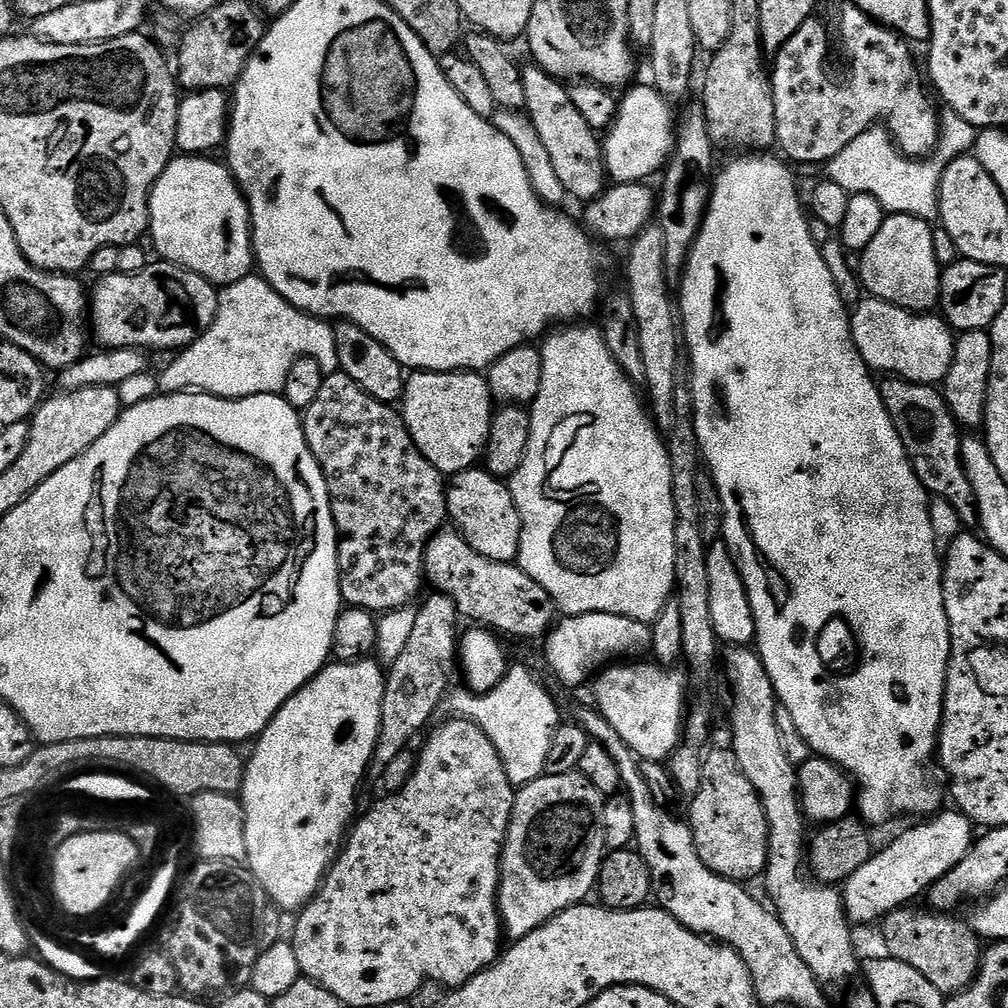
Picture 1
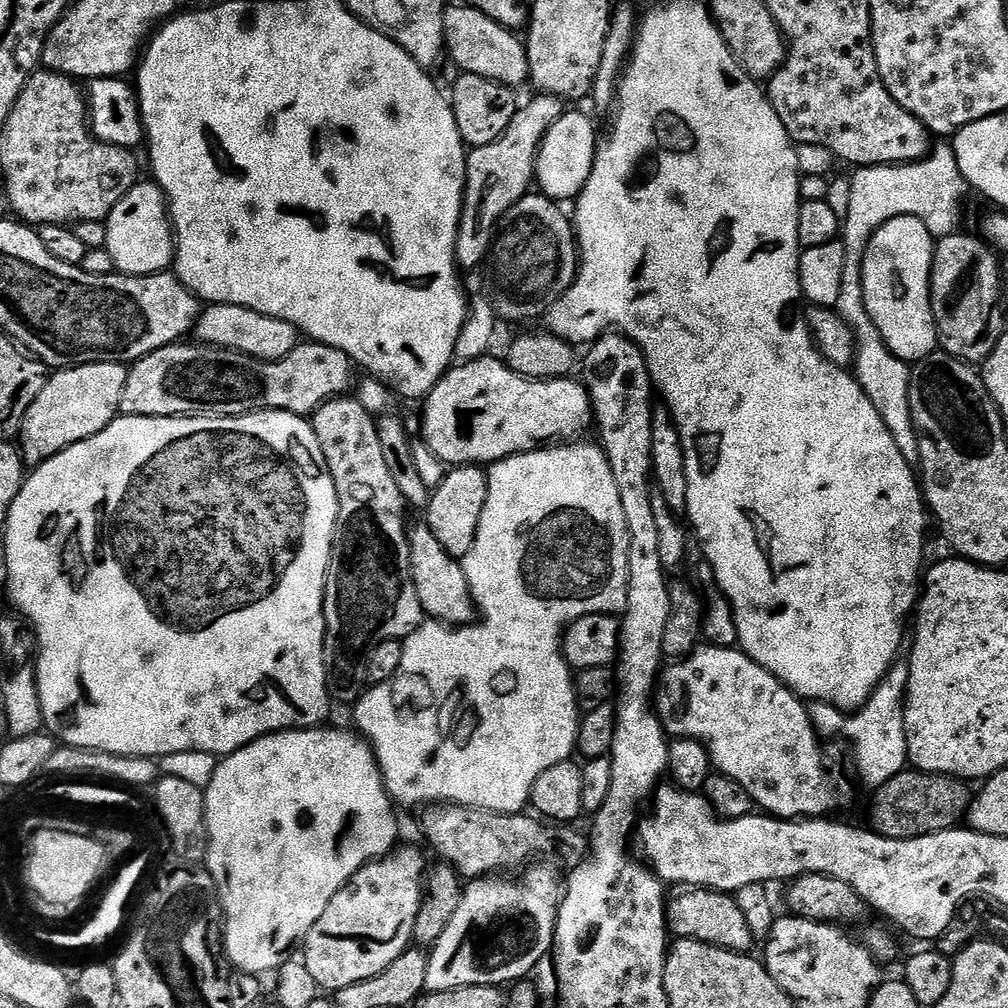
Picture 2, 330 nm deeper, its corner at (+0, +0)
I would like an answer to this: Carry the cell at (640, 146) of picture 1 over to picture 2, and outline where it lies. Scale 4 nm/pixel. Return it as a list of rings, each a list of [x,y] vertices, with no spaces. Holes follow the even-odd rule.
[[[565,111],[564,115],[550,126],[540,143],[540,152],[536,155],[535,183],[540,184],[539,191],[549,200],[557,202],[571,201],[580,195],[592,173],[596,161],[598,135],[596,124],[584,112]]]

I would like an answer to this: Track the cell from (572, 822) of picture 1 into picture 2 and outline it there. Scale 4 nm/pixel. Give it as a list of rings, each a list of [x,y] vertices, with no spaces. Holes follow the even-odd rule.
[[[533,863],[519,878],[481,878],[471,881],[465,887],[462,902],[458,902],[458,911],[454,913],[454,918],[450,918],[450,926],[446,926],[442,938],[438,938],[438,942],[431,945],[428,952],[428,973],[426,974],[426,989],[428,992],[445,992],[446,990],[461,988],[462,986],[490,986],[491,984],[508,986],[513,982],[520,982],[525,978],[531,977],[528,975],[539,966],[540,959],[547,952],[549,955],[553,951],[556,942],[556,920],[560,917],[560,901],[564,899],[566,891],[566,880],[562,872],[560,876],[559,870],[554,865],[540,863]]]

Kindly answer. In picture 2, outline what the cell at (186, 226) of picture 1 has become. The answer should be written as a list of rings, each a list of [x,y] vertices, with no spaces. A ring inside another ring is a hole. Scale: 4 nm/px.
[[[137,182],[133,188],[112,207],[106,221],[106,247],[114,258],[116,272],[126,276],[153,276],[173,267],[176,259],[176,237],[172,218],[168,214],[168,199],[155,182]]]

